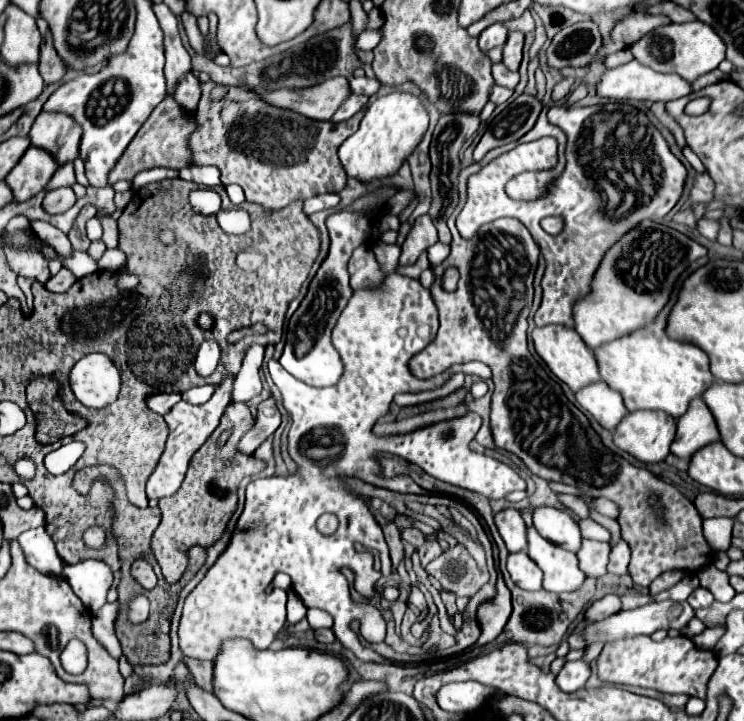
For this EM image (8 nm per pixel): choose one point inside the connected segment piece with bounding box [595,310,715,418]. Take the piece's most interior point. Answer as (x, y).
(652, 372)

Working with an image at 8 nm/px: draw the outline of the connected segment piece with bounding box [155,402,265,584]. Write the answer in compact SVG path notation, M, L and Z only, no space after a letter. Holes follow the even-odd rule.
M243 402L231 404L223 418L221 418L217 430L207 438L207 442L195 452L195 456L189 462L187 476L183 480L181 490L175 496L163 498L159 510L163 514L163 520L159 524L159 532L155 534L155 558L163 570L163 576L167 582L177 582L187 566L187 548L189 546L211 546L221 532L225 530L227 520L237 508L237 484L243 476L255 476L259 474L265 464L261 460L255 460L253 456L241 456L235 446L237 440L253 426L253 416L249 408ZM231 429L232 433L223 448L217 446L217 436L224 430ZM211 488L227 488L227 494L217 494Z

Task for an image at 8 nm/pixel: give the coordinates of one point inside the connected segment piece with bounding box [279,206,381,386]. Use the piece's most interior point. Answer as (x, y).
(309, 355)

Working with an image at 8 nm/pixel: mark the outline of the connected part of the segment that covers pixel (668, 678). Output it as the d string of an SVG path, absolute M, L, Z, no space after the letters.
M637 636L631 640L619 640L605 644L597 658L597 676L601 682L643 686L667 694L687 694L701 700L707 698L707 682L717 668L717 658L711 650L699 650L693 640L685 636L665 638L661 642L649 636Z

